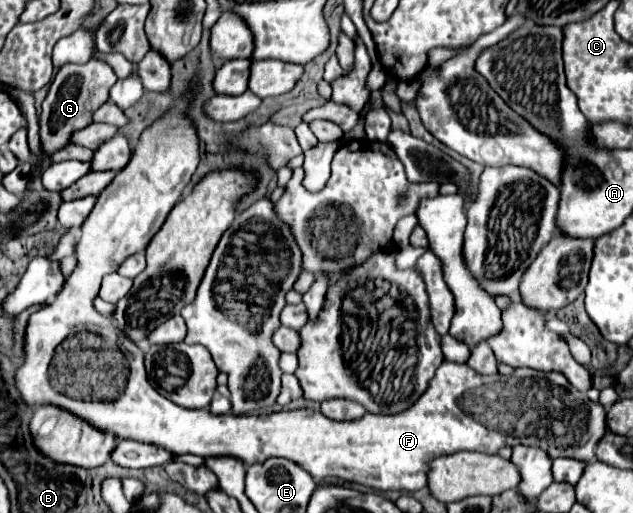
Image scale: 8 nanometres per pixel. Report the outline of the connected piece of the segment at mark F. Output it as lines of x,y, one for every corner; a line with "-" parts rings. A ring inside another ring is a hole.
194,77
192,81
194,81
192,89
188,89
146,131
142,131
142,135
134,147
130,163
100,193
94,211
88,215
86,223
82,225
82,237
76,245
78,267
66,279
62,291
58,293
60,301
52,301
52,303
44,305
40,309
42,317
40,317
40,311
34,312
30,317
28,329
26,329
26,347
24,347
26,359
16,373
18,389
22,391
22,397
26,399
28,405
54,403
58,407
66,407
66,411
74,411
74,415
80,415
82,419
86,419
88,423
94,423
96,427
102,427
102,431
116,433
118,439
134,439
134,441
142,441
142,443
162,443
162,447
170,447
170,451
178,451
178,455
192,453
192,455
200,455
200,457
236,457
244,465
264,463
270,457
282,457
282,459
290,459
296,465
300,465
302,469
306,469
316,481
326,479
326,477
340,477
346,483
360,483
360,485
366,485
366,487
378,489
378,491
414,493
428,485
428,471
430,471
428,465
432,459
436,459
440,455
458,453
458,451
498,453
506,443
510,443
512,447
518,443
538,445
538,447
546,449
546,453
552,459
572,457
572,459
590,461
594,457
594,447
596,447
598,439
602,439
602,431
606,429
604,407
600,403
590,401
586,397
586,393
570,387
570,383
566,383
566,379
562,379
562,375
534,371
534,369
526,369
526,367
514,369
512,375
500,375
500,373
498,375
476,375
476,371
472,371
464,363
444,361
438,367
434,379
430,381
430,387
406,411
400,411
396,415
366,413
364,417
352,419
352,421
334,421
334,419
328,419
326,415
322,415
320,411
312,411
312,409
280,411
280,413
268,413
268,415
232,415
232,413
212,415
208,409
182,409
180,405
174,405
172,401
162,397
146,379
142,351
134,343
130,343
130,339
126,339
116,327
108,325
108,329
104,329
100,325
100,315
94,311
92,299
98,297
100,281
104,275
114,273
128,255
134,255
136,251
146,249
146,243
150,243
152,235
158,233
166,215
180,199
182,189
190,183
190,177
194,175
194,171
200,163
198,129
196,129
194,121
188,117
190,101
198,93
200,83
198,83
198,77
-
540,419
548,425
548,429
552,429
552,425
554,425
554,437
550,437
550,433
540,435
542,431
534,429

